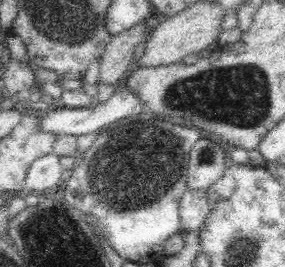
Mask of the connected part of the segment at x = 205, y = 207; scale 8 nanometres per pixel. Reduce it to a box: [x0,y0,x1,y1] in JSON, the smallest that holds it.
[179,189,211,233]

